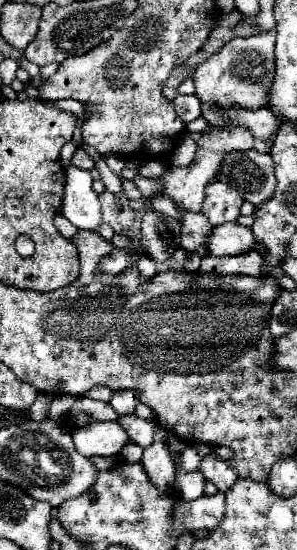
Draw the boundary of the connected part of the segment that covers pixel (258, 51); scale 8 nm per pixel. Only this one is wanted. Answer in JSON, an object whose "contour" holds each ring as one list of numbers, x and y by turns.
{"contour":[[262,32,250,38,234,38,226,46,222,46,220,52,202,62,192,76,200,102,216,104,220,108,230,108,234,104,240,108,268,106,272,82,276,76,274,40,276,32]]}

